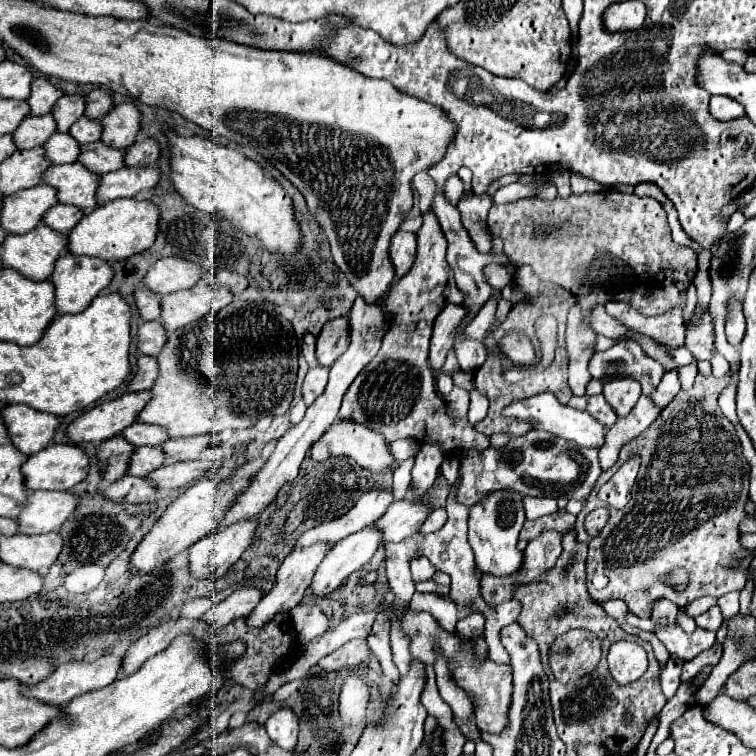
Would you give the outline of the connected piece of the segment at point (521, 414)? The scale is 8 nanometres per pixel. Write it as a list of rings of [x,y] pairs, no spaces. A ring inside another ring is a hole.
[[[537,394],[533,398],[515,402],[511,406],[507,406],[503,410],[505,416],[513,416],[519,420],[527,420],[533,424],[535,430],[547,430],[555,436],[567,438],[579,446],[587,446],[587,448],[601,448],[605,444],[605,426],[601,422],[597,422],[595,418],[591,418],[587,412],[581,410],[573,410],[569,406],[559,404],[559,400],[553,394]]]

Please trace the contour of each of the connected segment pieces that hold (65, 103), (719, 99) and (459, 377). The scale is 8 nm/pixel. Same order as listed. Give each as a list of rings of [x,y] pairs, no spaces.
[[[73,94],[73,96],[63,96],[57,100],[53,108],[53,116],[57,120],[57,130],[59,132],[69,132],[71,124],[85,114],[85,96]]]
[[[711,96],[709,112],[715,120],[735,120],[735,118],[745,114],[745,110],[739,102],[725,98],[725,96]]]
[[[458,370],[453,375],[454,384],[458,385],[467,391],[471,391],[475,388],[474,384],[474,375],[473,374],[467,374],[466,372],[463,372],[462,370]]]

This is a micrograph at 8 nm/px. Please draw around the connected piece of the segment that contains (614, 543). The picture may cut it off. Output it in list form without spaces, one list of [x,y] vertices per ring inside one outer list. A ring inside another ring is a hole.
[[[697,376],[691,390],[681,390],[665,410],[659,412],[659,416],[653,420],[653,424],[643,430],[637,438],[627,442],[621,448],[619,460],[611,470],[605,470],[595,488],[599,484],[605,484],[617,468],[631,458],[635,452],[641,454],[641,468],[637,474],[637,482],[633,486],[633,496],[629,504],[623,510],[611,512],[611,518],[603,532],[597,538],[589,538],[589,534],[583,528],[583,510],[577,516],[577,542],[589,544],[589,556],[587,556],[587,592],[593,602],[601,604],[611,598],[621,598],[629,612],[639,618],[651,616],[651,604],[653,600],[667,598],[677,606],[685,606],[695,598],[701,596],[723,596],[731,590],[743,590],[747,582],[747,566],[749,558],[741,560],[741,570],[727,570],[725,566],[733,562],[731,554],[741,548],[739,544],[739,522],[747,516],[745,514],[745,502],[749,494],[749,464],[743,458],[741,442],[737,438],[737,432],[733,424],[721,414],[717,406],[717,398],[721,390],[729,384],[731,376],[715,378],[715,376]],[[683,566],[689,572],[689,586],[683,592],[675,592],[667,584],[663,584],[663,578],[675,568]],[[605,576],[605,586],[595,586],[595,578]]]

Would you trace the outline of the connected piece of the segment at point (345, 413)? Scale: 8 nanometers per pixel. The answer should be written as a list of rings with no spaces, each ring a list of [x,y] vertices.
[[[423,214],[423,226],[417,232],[417,258],[413,268],[393,284],[385,306],[395,314],[391,326],[383,336],[377,360],[373,360],[349,386],[343,396],[339,420],[359,422],[375,432],[381,432],[387,442],[399,438],[417,438],[419,442],[435,442],[441,446],[445,458],[455,458],[463,452],[483,452],[491,446],[489,436],[475,432],[467,418],[451,418],[443,398],[433,388],[433,372],[427,362],[431,328],[437,314],[447,304],[461,304],[463,294],[455,286],[453,272],[445,260],[447,240],[435,214]]]

